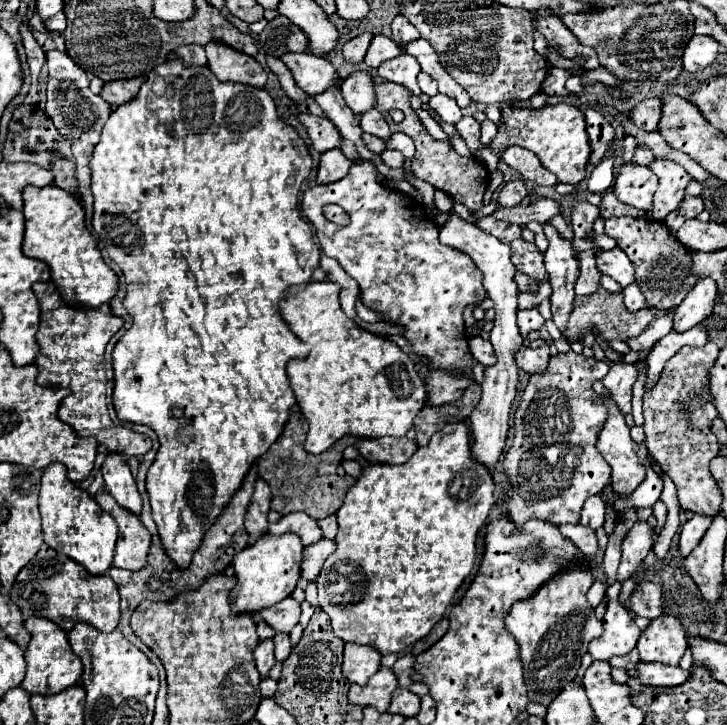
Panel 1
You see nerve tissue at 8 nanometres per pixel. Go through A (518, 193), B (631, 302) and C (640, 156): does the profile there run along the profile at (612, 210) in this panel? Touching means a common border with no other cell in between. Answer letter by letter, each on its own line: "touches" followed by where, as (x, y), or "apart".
A: apart
B: apart
C: apart

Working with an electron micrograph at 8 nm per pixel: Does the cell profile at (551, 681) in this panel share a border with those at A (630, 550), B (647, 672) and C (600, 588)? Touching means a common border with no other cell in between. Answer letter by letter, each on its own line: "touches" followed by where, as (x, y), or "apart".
A: apart
B: apart
C: touches (586, 594)

